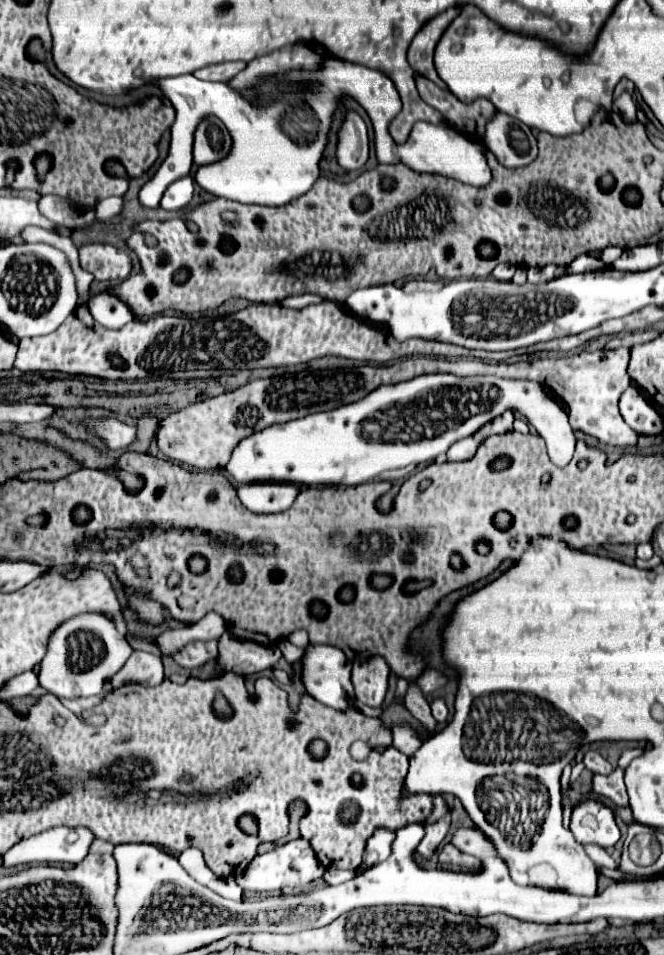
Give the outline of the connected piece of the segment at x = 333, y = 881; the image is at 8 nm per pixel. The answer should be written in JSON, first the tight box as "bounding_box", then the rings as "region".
{"bounding_box":[323,867,349,885],"region":[[[329,867],[329,869],[325,871],[323,879],[325,879],[329,885],[339,885],[339,883],[343,883],[343,881],[349,879],[349,871],[337,871],[337,869]]]}

